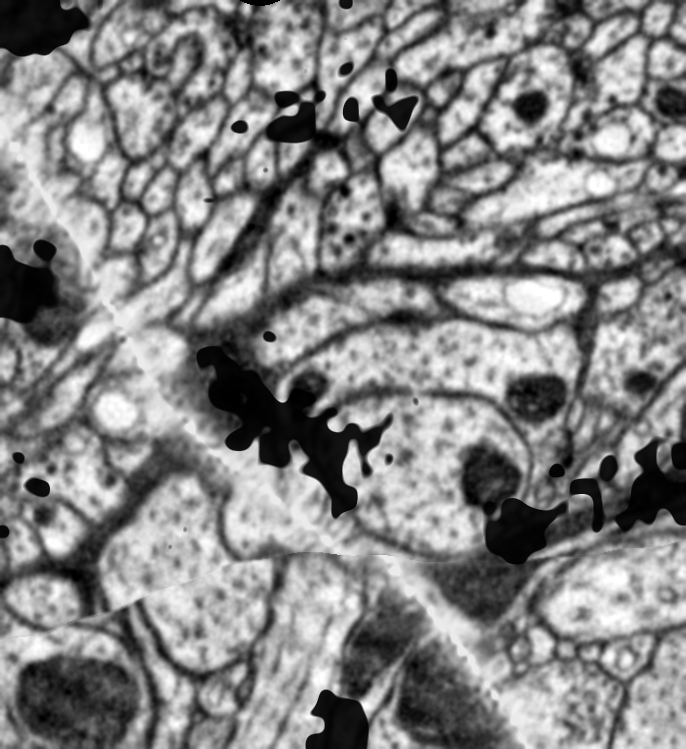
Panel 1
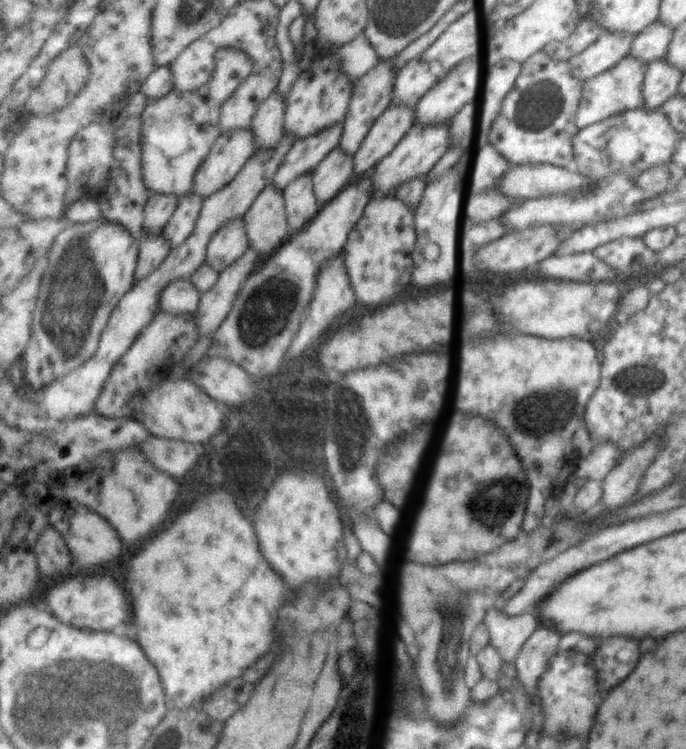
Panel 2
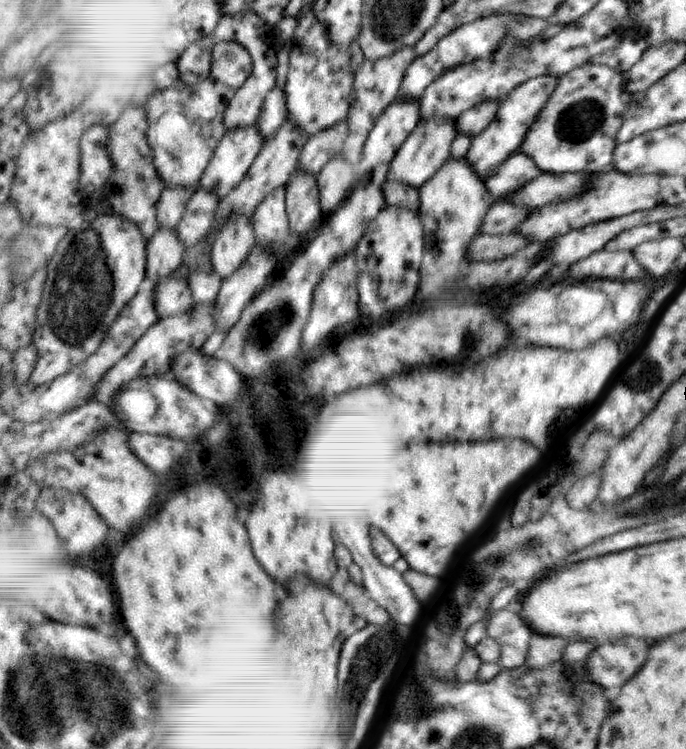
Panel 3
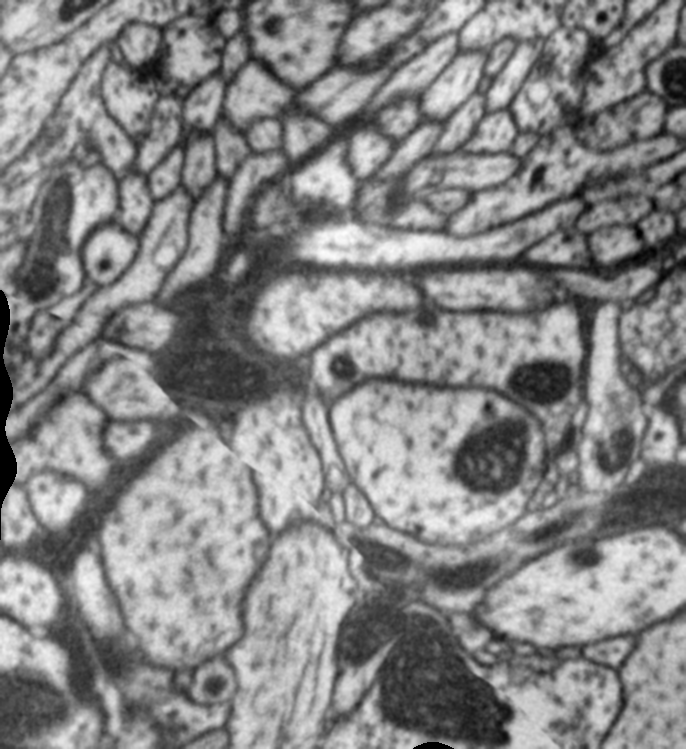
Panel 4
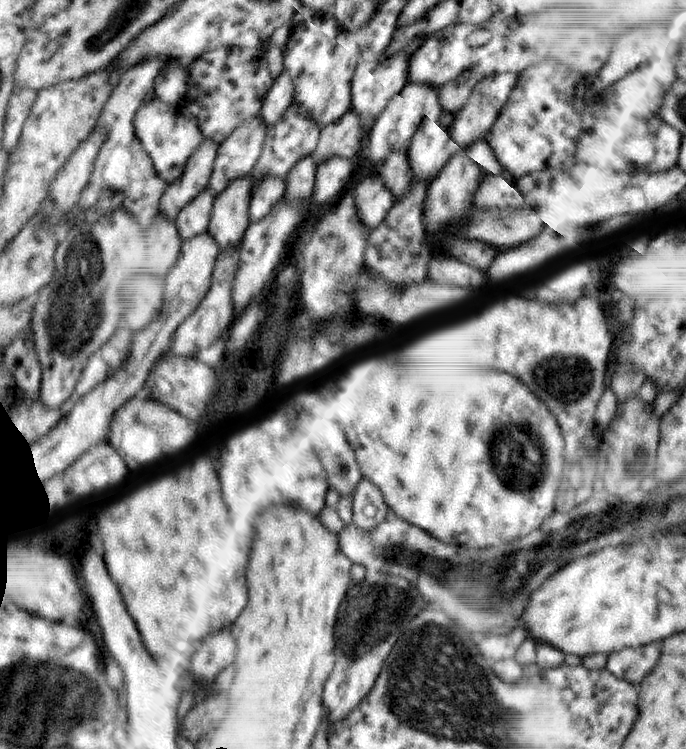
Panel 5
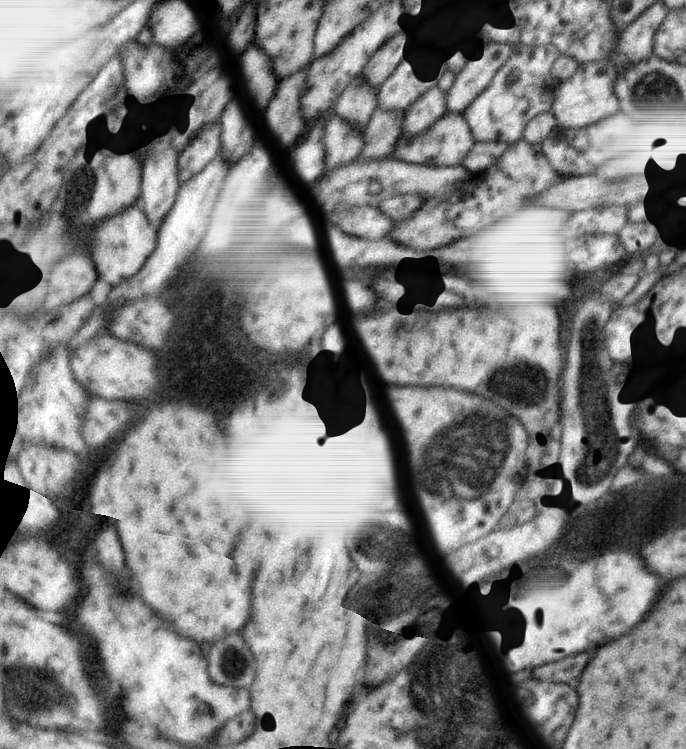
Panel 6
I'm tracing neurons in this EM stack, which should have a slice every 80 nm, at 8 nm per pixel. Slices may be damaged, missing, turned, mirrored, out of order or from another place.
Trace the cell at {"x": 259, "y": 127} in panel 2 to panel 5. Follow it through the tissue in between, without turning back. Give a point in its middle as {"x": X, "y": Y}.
{"x": 282, "y": 95}

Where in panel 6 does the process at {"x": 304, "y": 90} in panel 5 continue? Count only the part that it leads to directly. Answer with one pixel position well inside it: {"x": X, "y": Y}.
{"x": 290, "y": 13}

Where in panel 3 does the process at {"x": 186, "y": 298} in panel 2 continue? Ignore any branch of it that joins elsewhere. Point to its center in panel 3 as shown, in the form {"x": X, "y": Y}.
{"x": 173, "y": 295}

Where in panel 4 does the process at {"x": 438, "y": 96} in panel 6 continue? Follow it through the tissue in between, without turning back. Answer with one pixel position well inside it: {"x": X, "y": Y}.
{"x": 461, "y": 128}

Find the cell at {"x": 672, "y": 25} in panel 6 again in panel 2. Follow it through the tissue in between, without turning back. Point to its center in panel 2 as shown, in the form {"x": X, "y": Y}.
{"x": 661, "y": 82}

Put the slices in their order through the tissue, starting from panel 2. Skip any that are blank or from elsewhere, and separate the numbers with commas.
2, 3, 1, 5, 4, 6

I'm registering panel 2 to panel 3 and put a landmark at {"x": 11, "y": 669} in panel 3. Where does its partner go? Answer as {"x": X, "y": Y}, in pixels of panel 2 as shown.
{"x": 18, "y": 669}

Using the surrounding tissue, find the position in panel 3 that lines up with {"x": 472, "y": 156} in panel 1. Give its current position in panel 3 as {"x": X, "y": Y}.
{"x": 515, "y": 172}

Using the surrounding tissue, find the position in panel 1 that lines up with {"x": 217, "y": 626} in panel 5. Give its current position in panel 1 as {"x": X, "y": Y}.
{"x": 231, "y": 648}

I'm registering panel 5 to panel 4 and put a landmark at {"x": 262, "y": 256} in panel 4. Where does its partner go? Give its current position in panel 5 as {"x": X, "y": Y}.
{"x": 282, "y": 293}

